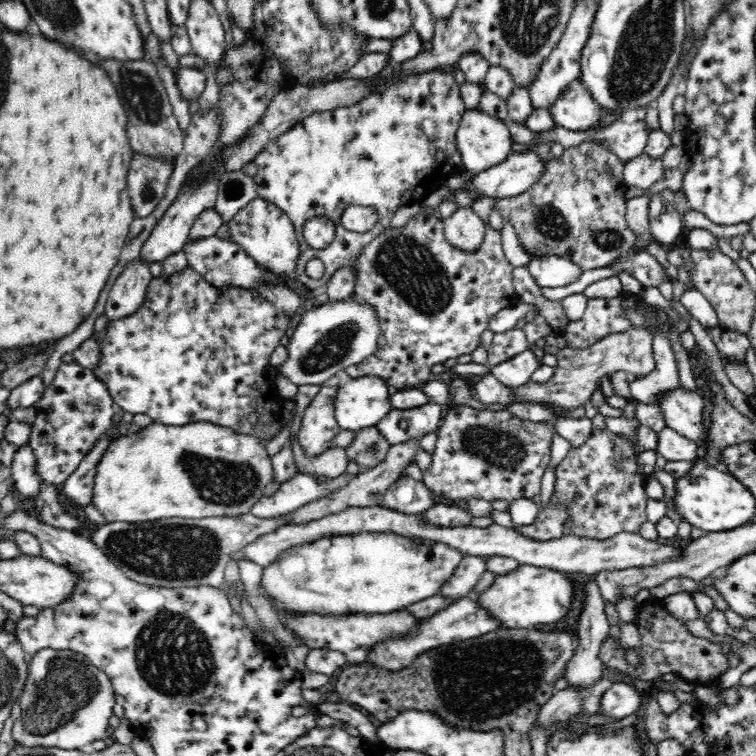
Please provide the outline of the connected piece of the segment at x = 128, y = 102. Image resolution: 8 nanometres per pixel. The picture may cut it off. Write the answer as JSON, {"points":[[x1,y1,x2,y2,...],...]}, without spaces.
{"points":[[96,57,96,60,88,60,90,64,106,70,106,76,110,78,110,82,114,82,119,96,126,96,121,100,126,116,126,136,130,140,130,146,133,151,146,155,162,155,162,157,174,157,174,162,177,159,177,154,181,151,183,141,183,131,178,127,178,122,174,113,172,113,172,105,170,98,164,89,164,86,157,74,157,70,150,60,138,60,139,62,118,62,117,60,106,60]]}

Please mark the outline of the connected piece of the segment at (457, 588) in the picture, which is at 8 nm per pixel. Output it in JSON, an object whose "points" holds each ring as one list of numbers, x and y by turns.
{"points":[[465,555,447,581,437,588,435,595,454,601,471,596,474,586,486,568,488,567,485,558]]}

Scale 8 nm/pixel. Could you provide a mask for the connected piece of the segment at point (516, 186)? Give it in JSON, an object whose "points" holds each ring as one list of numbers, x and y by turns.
{"points":[[526,152,526,154,510,153,500,164,475,173,471,178,471,188,480,197,510,198,524,192,524,189,530,188,530,185,533,185,533,182,539,179,544,165,545,162,542,163,534,152]]}

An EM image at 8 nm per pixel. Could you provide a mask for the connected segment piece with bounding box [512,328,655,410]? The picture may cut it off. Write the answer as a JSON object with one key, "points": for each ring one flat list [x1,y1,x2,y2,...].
{"points":[[628,328,626,331,602,338,584,350,574,350,566,346,557,354,558,364,548,382,542,384,528,382,519,389,512,388,516,402,542,400,570,410,570,408,584,406,585,402,591,398,591,392,595,389,596,382,600,381,603,375,627,372,636,379,648,376,655,368,653,337,649,333,649,328]]}

